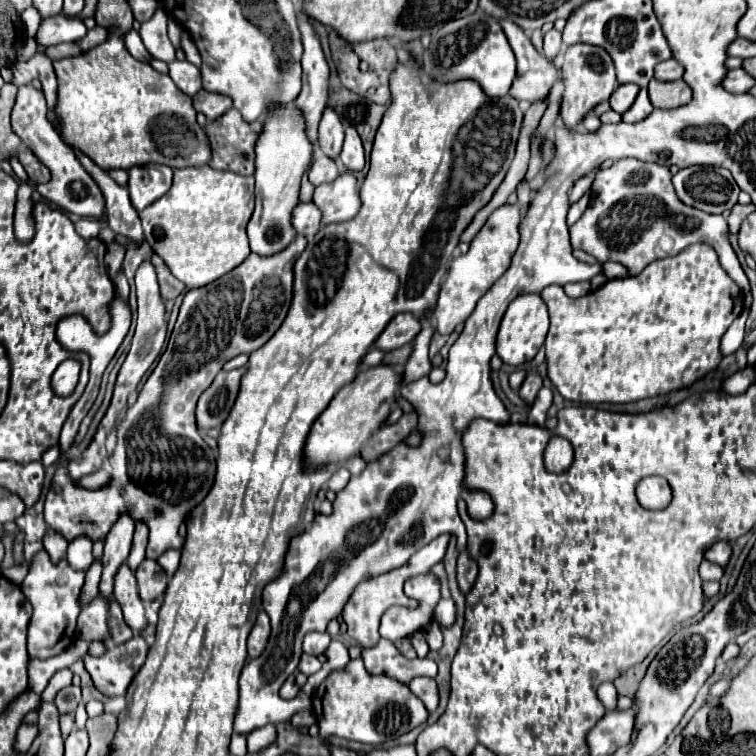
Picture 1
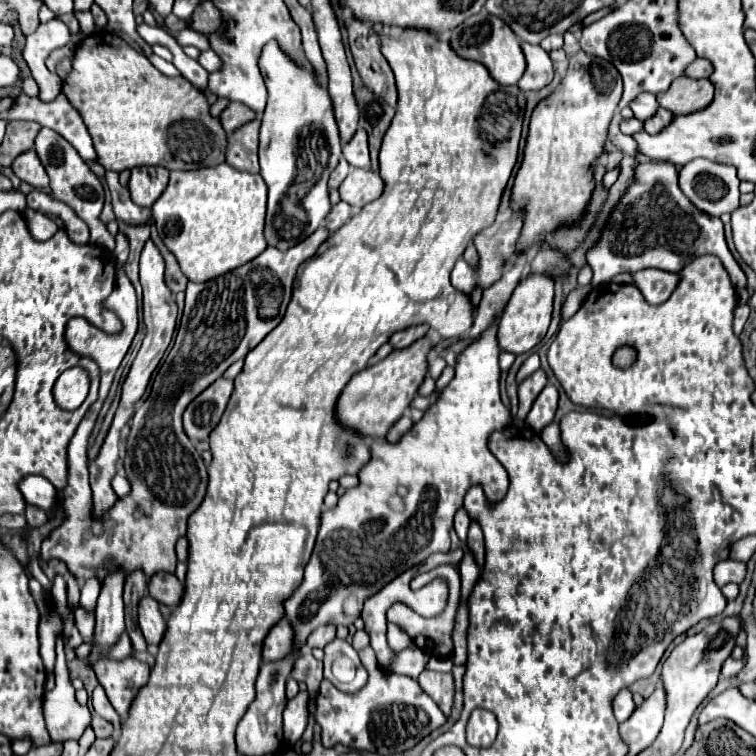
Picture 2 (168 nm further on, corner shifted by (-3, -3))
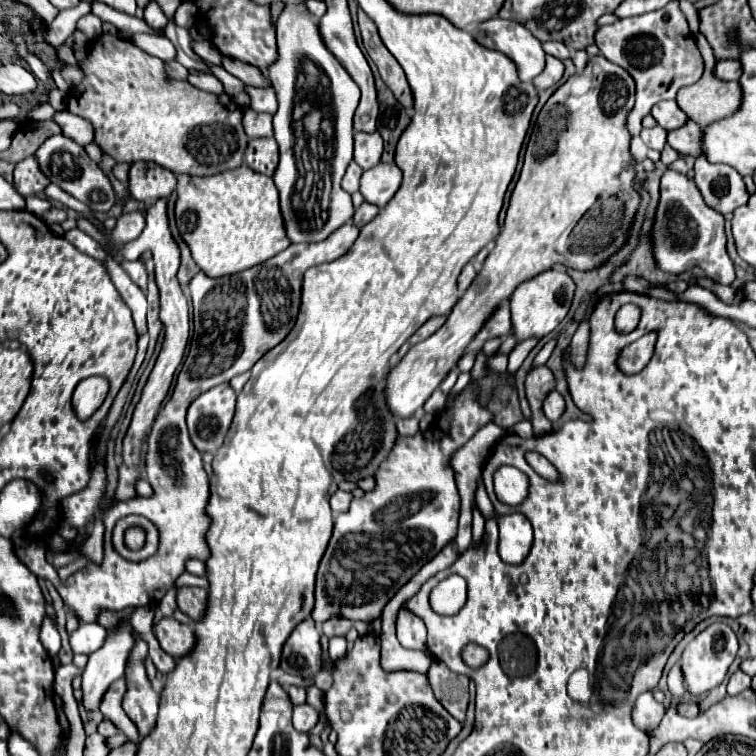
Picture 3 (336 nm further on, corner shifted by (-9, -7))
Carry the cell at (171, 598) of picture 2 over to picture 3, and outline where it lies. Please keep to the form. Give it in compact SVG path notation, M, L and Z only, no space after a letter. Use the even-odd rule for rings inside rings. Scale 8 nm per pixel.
M177 587L177 607L189 615L193 621L199 621L203 615L203 603L207 603L207 591L199 587Z

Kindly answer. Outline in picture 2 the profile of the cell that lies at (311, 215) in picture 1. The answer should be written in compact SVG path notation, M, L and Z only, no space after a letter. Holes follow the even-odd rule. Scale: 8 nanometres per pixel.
M341 201L341 203L337 203L337 205L333 205L333 209L331 209L331 213L327 215L327 229L333 233L333 231L337 231L345 221L349 221L351 219L351 209L349 209L349 203L345 203L345 201Z

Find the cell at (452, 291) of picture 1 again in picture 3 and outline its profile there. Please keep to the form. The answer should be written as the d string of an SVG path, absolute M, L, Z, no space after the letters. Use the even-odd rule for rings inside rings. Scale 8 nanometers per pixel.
M467 263L467 265L463 267L461 275L459 275L459 293L461 293L461 295L469 289L469 285L473 283L473 279L475 279L475 269L473 269L471 263Z

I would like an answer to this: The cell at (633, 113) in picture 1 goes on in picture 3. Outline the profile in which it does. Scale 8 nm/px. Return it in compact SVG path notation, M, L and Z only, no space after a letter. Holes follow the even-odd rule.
M687 121L683 127L669 131L667 133L667 143L677 149L681 155L693 155L699 157L699 137L701 137L701 127L695 121Z

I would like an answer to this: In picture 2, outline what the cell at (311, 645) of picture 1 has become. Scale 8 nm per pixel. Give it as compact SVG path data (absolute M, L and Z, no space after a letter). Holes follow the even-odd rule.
M323 625L317 627L309 637L307 637L307 645L309 647L325 647L329 641L335 639L335 627L333 625Z

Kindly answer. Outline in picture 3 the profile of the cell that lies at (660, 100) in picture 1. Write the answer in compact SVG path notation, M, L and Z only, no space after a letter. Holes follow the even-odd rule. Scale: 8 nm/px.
M700 31L693 36L704 60L703 77L695 85L689 85L689 87L683 87L683 89L677 91L677 105L689 119L695 119L695 123L705 127L707 123L729 117L735 111L735 107L739 107L739 85L737 85L737 81L727 81L725 83L721 79L715 79L715 75L713 75L715 58L711 46Z

